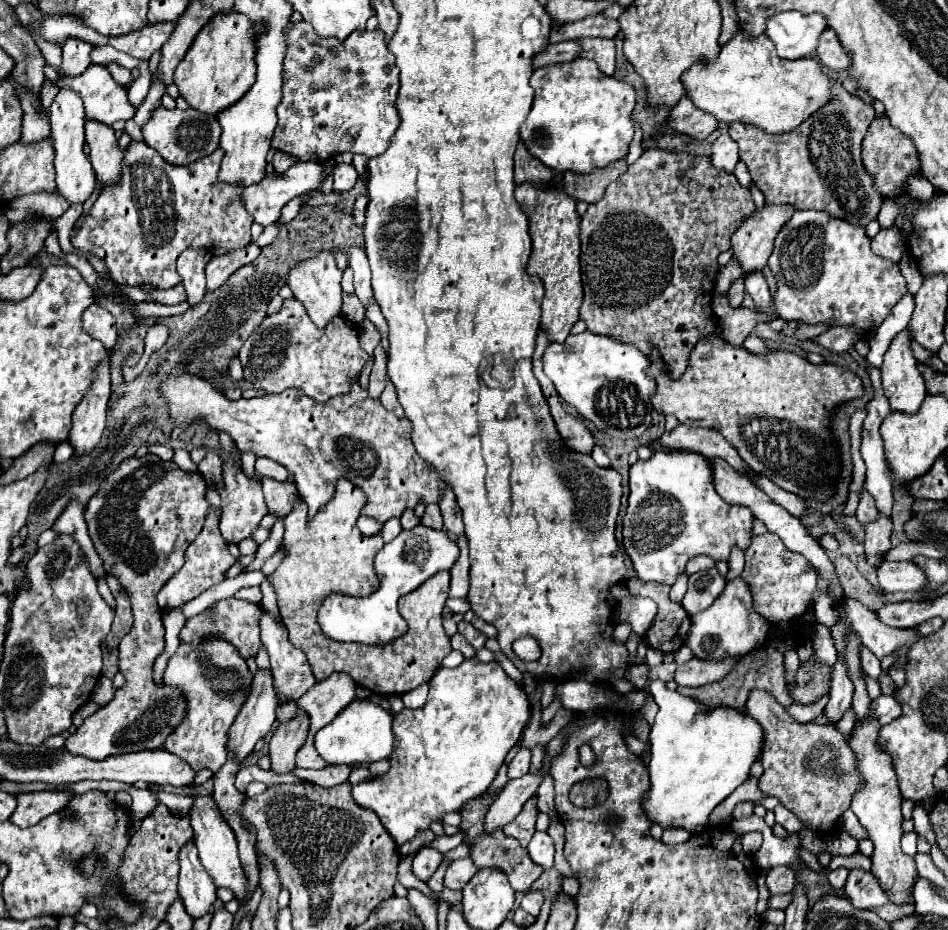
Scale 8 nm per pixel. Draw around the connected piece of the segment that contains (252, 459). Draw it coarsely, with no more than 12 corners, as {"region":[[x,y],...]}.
{"region":[[245,452],[240,457],[242,471],[250,477],[258,477],[254,463],[256,455]]}

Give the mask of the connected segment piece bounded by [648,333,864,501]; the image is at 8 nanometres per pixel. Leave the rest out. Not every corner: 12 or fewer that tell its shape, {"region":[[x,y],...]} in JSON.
{"region":[[718,333],[652,407],[710,427],[752,471],[836,495],[850,369],[750,355]]}

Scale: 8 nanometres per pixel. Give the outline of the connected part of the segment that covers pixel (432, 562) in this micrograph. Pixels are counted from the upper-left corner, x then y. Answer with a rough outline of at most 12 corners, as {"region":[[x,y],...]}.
{"region":[[444,529],[402,531],[376,553],[370,597],[330,593],[318,625],[332,641],[384,645],[408,625],[398,599],[458,545]]}

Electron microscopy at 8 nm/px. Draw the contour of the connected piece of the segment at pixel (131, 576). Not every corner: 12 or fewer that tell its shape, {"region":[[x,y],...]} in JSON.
{"region":[[126,459],[86,507],[128,591],[126,683],[66,749],[88,759],[164,747],[184,693],[154,683],[162,589],[210,503],[200,473]]}

